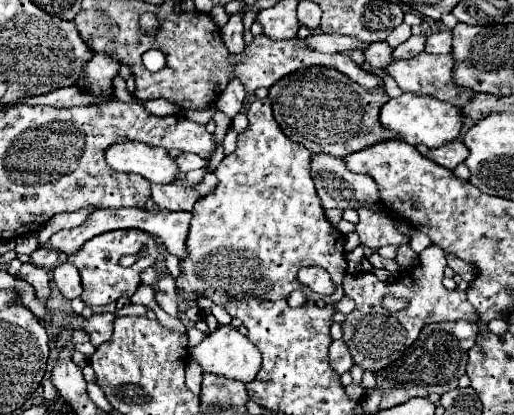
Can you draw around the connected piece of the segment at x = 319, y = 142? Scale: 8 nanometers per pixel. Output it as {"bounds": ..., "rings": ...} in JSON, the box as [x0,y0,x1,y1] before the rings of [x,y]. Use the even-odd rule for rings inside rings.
{"bounds":[268,67,400,157],"rings":[[[330,67],[298,69],[276,81],[270,87],[268,97],[272,101],[274,119],[278,121],[284,135],[304,145],[310,153],[328,153],[334,157],[346,157],[380,141],[400,139],[398,133],[384,129],[378,119],[382,105],[388,101],[384,89],[376,87],[372,91],[366,91],[356,81]]]}

